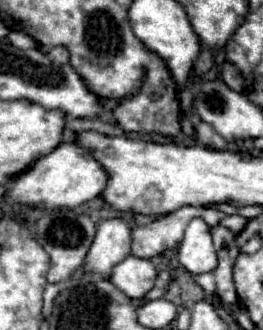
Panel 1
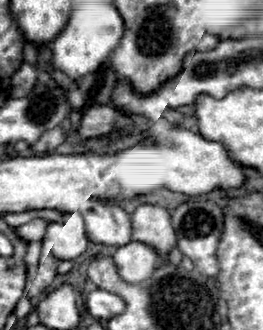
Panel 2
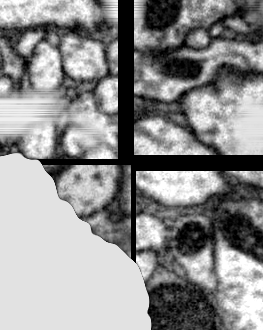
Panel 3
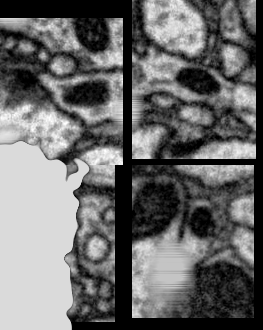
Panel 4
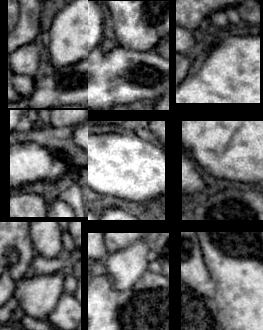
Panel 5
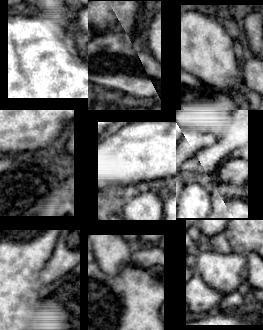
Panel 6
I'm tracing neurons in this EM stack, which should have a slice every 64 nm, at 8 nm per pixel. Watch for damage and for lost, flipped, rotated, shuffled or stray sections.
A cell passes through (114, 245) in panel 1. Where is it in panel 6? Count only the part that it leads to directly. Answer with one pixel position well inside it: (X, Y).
(145, 214)

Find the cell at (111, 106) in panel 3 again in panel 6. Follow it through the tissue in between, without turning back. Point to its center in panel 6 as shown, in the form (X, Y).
(110, 253)

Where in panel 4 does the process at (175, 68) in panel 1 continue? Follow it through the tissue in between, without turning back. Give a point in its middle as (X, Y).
(168, 20)

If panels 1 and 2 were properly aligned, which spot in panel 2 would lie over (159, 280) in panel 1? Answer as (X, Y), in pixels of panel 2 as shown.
(109, 271)

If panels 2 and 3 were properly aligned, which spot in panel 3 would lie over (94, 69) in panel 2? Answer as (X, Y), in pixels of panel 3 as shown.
(99, 215)

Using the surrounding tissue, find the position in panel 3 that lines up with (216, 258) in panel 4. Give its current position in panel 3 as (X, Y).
(172, 275)

